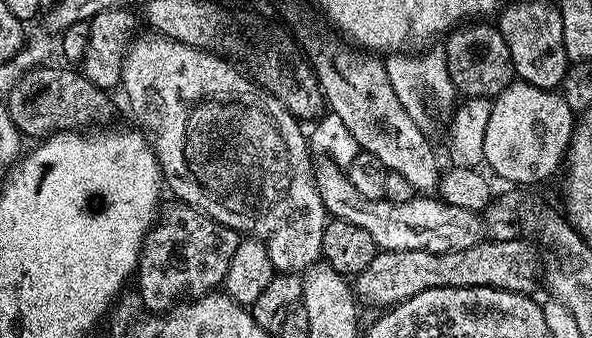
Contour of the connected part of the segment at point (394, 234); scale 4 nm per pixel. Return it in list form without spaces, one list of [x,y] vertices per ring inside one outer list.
[[[331,162],[317,168],[317,183],[323,205],[334,219],[353,222],[361,230],[369,230],[376,249],[385,252],[401,250],[425,250],[433,254],[445,254],[457,250],[469,250],[469,246],[482,244],[485,239],[482,215],[473,210],[461,210],[427,194],[417,194],[409,202],[394,204],[388,200],[370,200],[361,198],[353,190],[346,171],[340,170]]]

